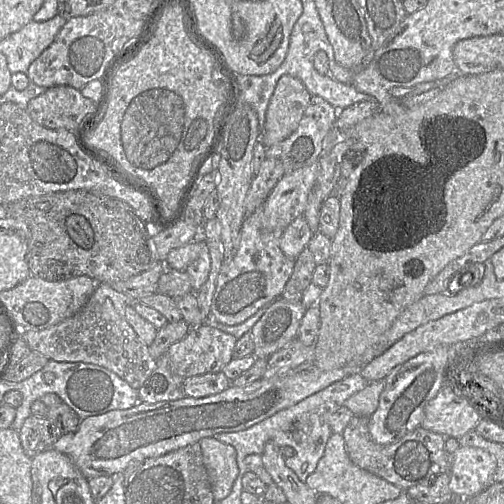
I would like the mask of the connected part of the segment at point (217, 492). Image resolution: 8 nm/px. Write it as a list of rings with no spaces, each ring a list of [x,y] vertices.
[[[214,437],[199,441],[202,460],[207,470],[215,502],[226,498],[238,475],[236,450]]]

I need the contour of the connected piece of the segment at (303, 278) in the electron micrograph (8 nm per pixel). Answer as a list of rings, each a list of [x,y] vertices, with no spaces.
[[[308,247],[298,255],[294,262],[292,274],[287,281],[281,298],[289,302],[299,302],[305,289],[312,283],[316,264]]]

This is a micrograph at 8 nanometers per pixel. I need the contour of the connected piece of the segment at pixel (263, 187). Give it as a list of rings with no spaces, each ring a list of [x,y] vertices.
[[[266,158],[259,171],[253,176],[245,199],[245,217],[261,208],[270,192],[284,175],[282,162],[275,158]]]

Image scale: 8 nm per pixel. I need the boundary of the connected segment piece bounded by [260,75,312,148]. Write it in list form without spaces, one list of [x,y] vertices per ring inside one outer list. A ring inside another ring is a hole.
[[[283,75],[278,80],[260,138],[265,147],[285,140],[297,129],[311,97],[300,79]]]

